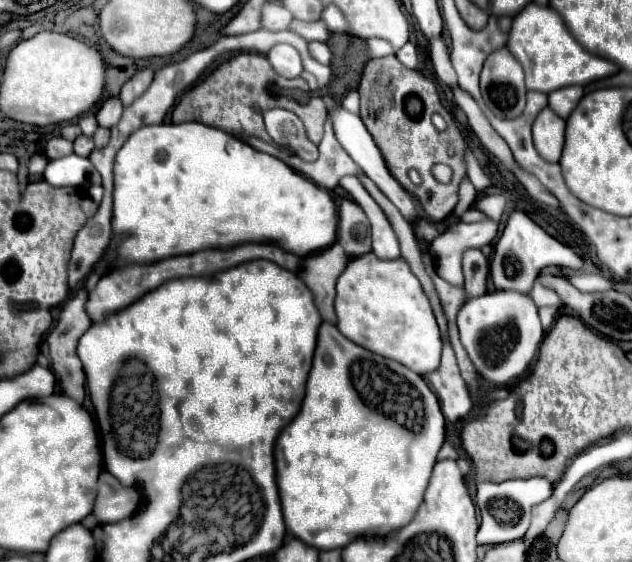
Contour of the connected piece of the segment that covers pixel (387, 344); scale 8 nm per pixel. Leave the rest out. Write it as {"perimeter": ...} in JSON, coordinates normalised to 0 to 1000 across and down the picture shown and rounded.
{"perimeter":[[[589,448],[557,459],[547,473],[547,480],[535,491],[532,502],[532,562],[535,562],[535,587],[563,609],[566,616],[601,630],[608,637],[627,641],[639,648],[642,655],[655,658],[665,669],[674,669],[696,651],[696,630],[699,630],[699,601],[690,577],[690,566],[684,559],[677,527],[671,523],[665,498],[652,488],[649,473],[639,459],[630,463],[601,463]]]}

